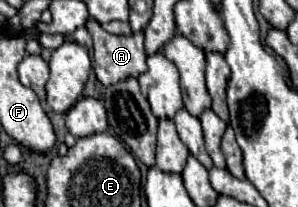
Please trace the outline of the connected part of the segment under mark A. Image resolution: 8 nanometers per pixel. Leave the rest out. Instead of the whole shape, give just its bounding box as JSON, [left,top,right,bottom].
[86,18,148,86]

